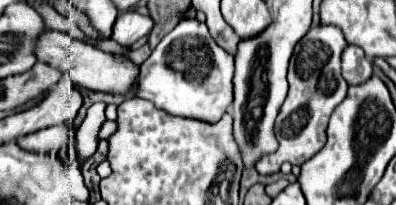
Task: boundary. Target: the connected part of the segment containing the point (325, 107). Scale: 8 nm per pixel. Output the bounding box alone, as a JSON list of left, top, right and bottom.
[256,25,348,175]

